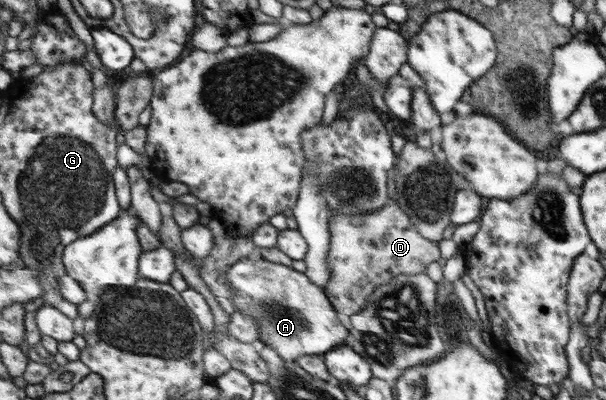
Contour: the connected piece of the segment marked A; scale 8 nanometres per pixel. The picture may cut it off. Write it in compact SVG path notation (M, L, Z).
M244 258L229 269L229 282L233 287L233 299L230 300L235 307L234 311L254 317L261 331L259 344L273 347L286 361L297 361L303 355L324 355L340 345L345 345L344 341L350 337L347 319L338 314L325 290L305 272L272 263L264 258Z

